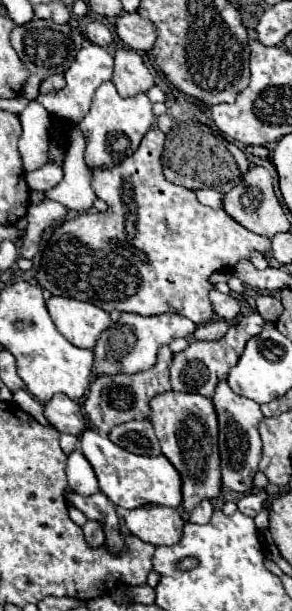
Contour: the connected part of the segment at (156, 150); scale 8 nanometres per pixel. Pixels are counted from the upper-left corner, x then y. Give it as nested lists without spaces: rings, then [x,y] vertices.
[[[158,128],[148,130],[140,148],[114,170],[92,170],[92,188],[96,190],[96,196],[108,204],[108,210],[80,214],[80,218],[66,220],[52,232],[36,276],[42,288],[50,290],[54,296],[96,304],[106,312],[136,312],[142,316],[178,312],[194,324],[202,324],[212,316],[212,304],[208,298],[212,284],[208,282],[208,276],[216,270],[234,268],[238,260],[250,258],[252,250],[260,250],[262,254],[270,250],[268,238],[250,232],[224,210],[202,206],[196,200],[194,190],[164,180],[164,138],[166,136]]]

